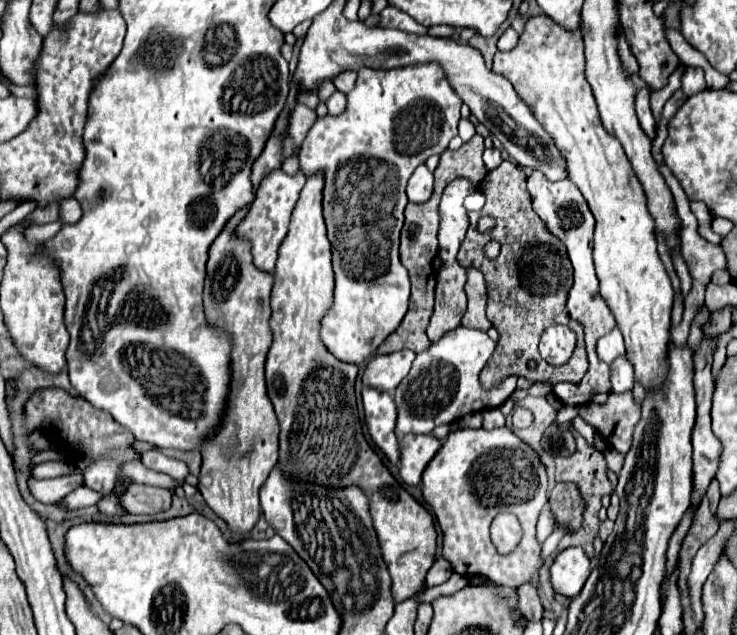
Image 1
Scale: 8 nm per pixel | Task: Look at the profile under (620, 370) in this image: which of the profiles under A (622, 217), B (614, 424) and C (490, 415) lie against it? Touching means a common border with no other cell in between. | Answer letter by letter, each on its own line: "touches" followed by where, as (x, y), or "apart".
A: touches (631, 366)
B: touches (621, 393)
C: apart

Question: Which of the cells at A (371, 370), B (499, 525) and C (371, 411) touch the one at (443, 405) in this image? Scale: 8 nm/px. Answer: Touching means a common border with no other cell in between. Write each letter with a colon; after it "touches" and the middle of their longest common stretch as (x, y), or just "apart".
A: touches (407, 374)
B: apart
C: touches (397, 415)

